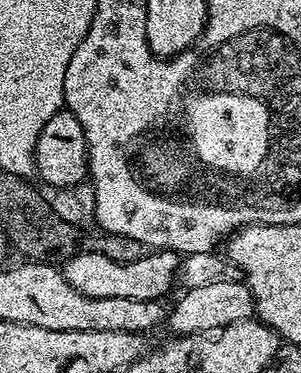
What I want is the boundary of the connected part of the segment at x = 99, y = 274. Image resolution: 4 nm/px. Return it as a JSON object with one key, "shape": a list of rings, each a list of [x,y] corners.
{"shape":[[[80,250],[70,257],[63,265],[62,271],[66,282],[74,286],[82,294],[90,298],[146,298],[160,300],[177,283],[181,265],[181,257],[177,253],[167,250],[152,250],[148,256],[140,256],[129,264],[119,264],[100,252],[86,252]]]}

